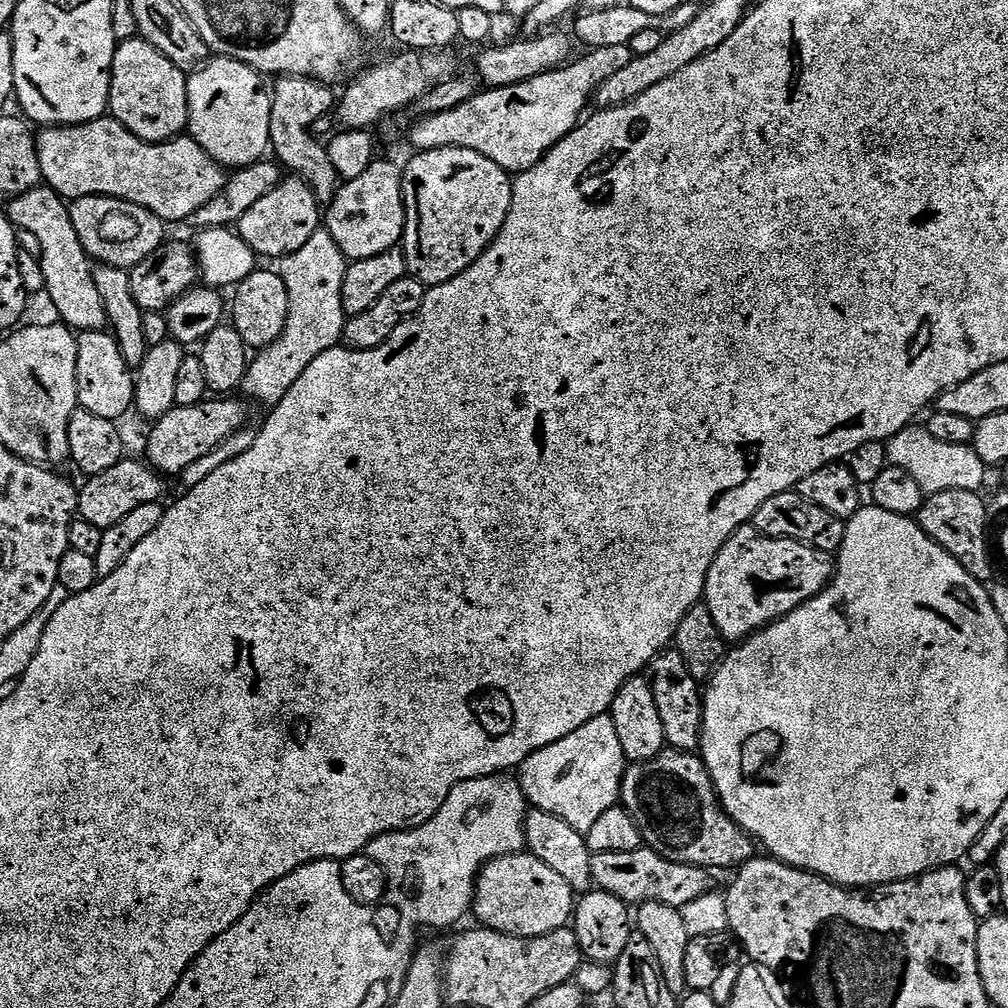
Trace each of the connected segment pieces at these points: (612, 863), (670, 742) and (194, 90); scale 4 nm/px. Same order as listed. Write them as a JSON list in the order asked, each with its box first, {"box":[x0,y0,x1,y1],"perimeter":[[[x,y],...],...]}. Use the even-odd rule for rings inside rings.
[{"box":[592,846,713,910],"perimeter":[[[641,846],[638,850],[597,852],[592,857],[593,885],[599,891],[614,894],[614,898],[629,906],[663,902],[666,906],[682,910],[694,902],[694,898],[702,898],[702,894],[713,891],[712,876],[709,869],[675,864],[647,846]]]},{"box":[650,650,704,752],"perimeter":[[[665,650],[652,661],[651,671],[656,671],[650,676],[652,693],[654,694],[654,706],[658,706],[658,715],[662,718],[662,730],[667,747],[677,748],[683,752],[696,752],[700,746],[700,735],[704,732],[704,698],[702,684],[690,674],[690,666],[686,666],[686,658],[675,650]]]},{"box":[187,56,272,170],"perimeter":[[[216,56],[209,59],[202,68],[188,76],[188,127],[187,135],[214,158],[214,162],[225,170],[245,168],[265,159],[272,139],[270,138],[270,110],[272,97],[269,89],[264,89],[261,73],[255,72],[250,66],[232,60],[229,56]]]}]

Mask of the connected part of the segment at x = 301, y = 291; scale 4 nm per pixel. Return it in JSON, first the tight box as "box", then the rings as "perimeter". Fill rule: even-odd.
{"box":[242,230,346,406],"perimeter":[[[327,230],[316,232],[314,238],[302,246],[302,250],[279,261],[278,271],[288,291],[286,326],[274,343],[259,349],[251,357],[242,385],[245,397],[257,396],[267,406],[274,406],[284,397],[286,390],[290,390],[290,386],[306,374],[306,366],[310,366],[318,354],[326,354],[326,350],[341,343],[346,319],[342,310],[345,267],[346,258]]]}

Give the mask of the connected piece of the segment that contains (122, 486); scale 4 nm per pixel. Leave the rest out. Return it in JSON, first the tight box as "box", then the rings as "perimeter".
{"box":[78,459,165,530],"perimeter":[[[122,459],[118,466],[106,470],[106,474],[91,477],[87,481],[88,485],[81,487],[78,492],[79,519],[93,524],[96,530],[103,530],[122,522],[122,518],[138,510],[138,506],[163,501],[165,477],[143,459],[140,460]]]}

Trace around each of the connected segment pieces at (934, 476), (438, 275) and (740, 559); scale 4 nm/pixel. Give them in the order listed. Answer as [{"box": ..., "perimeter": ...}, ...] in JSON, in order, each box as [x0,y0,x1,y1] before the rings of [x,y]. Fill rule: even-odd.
[{"box":[886,426,986,496],"perimeter":[[[909,426],[886,441],[888,446],[888,463],[891,467],[906,470],[914,482],[928,496],[938,494],[942,490],[970,490],[980,492],[984,484],[986,465],[978,458],[975,447],[950,446],[950,442],[938,442],[927,427]]]},{"box":[402,146,513,286],"perimeter":[[[441,146],[434,150],[426,150],[425,152],[417,151],[416,157],[407,165],[403,165],[404,173],[404,238],[402,247],[404,257],[408,263],[408,272],[421,280],[425,286],[435,286],[444,284],[447,280],[452,280],[458,274],[463,272],[472,265],[480,255],[495,240],[496,235],[502,230],[502,226],[506,222],[506,218],[510,214],[510,202],[512,201],[512,185],[513,177],[502,166],[498,166],[498,162],[490,162],[490,158],[486,158],[482,154],[478,154],[478,150],[470,150],[469,148],[453,148],[451,146]]]},{"box":[702,526,833,642],"perimeter":[[[745,526],[724,543],[722,550],[714,558],[708,571],[702,600],[707,604],[710,614],[714,614],[714,626],[718,626],[724,641],[743,642],[761,628],[781,620],[783,616],[824,591],[833,575],[833,553],[812,548],[809,544],[799,544],[797,540],[775,540],[760,535],[755,527]]]}]

